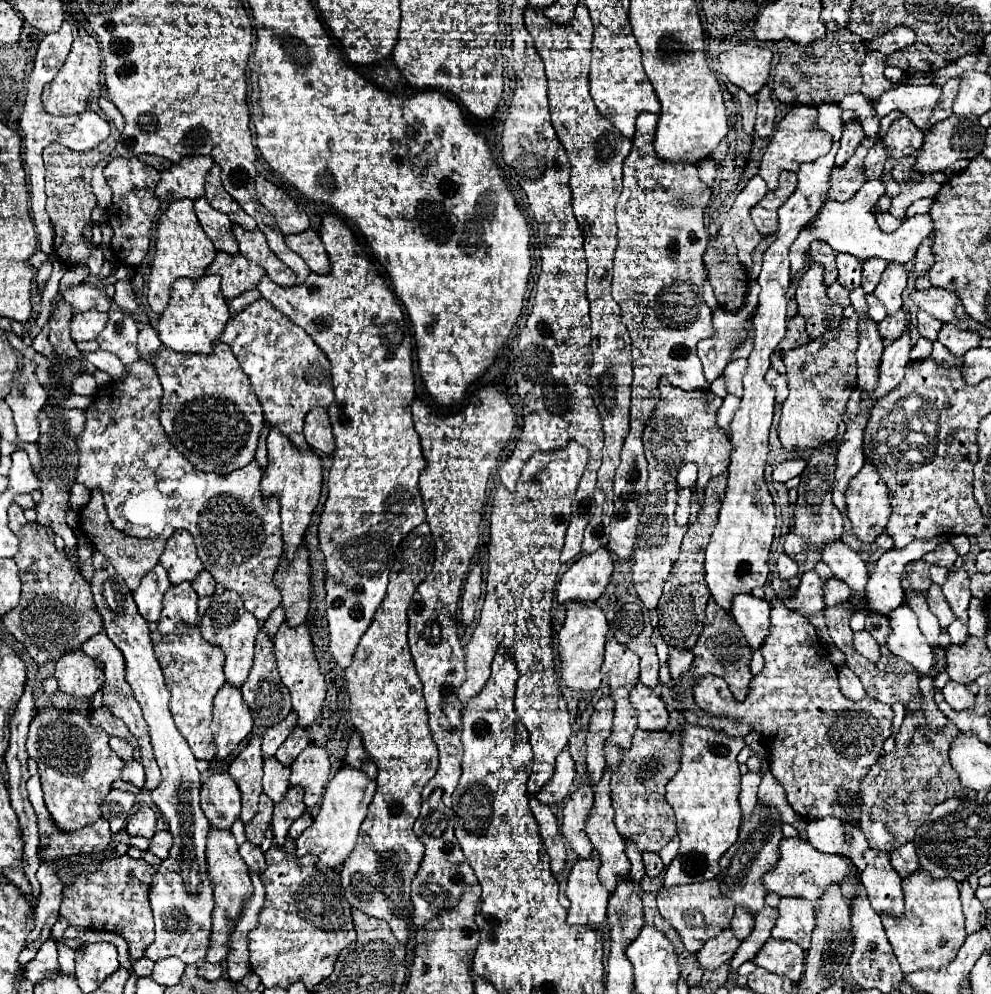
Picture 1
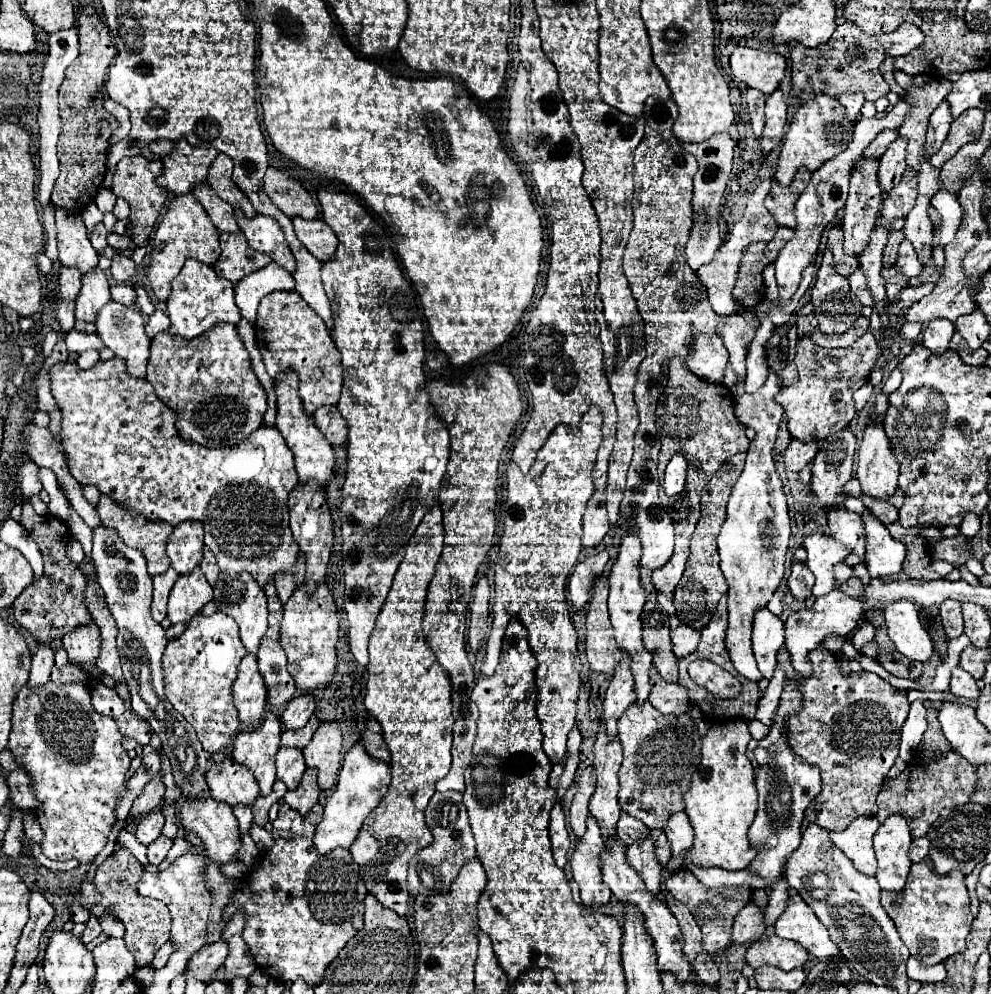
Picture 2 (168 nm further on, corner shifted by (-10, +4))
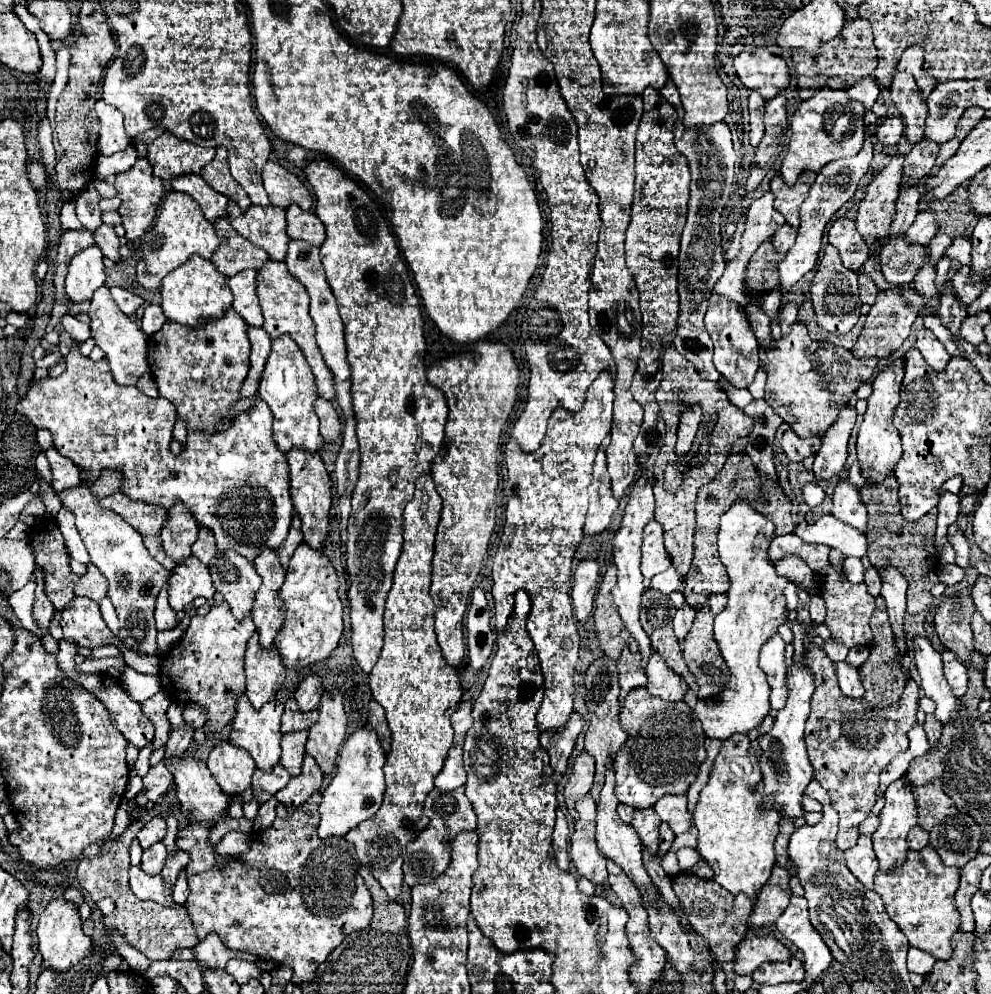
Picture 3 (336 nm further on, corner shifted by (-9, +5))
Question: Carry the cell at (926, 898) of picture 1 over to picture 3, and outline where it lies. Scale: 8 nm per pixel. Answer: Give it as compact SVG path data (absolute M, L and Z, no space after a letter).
M926 847L922 851L908 851L906 863L894 873L878 871L874 891L882 897L886 913L896 921L912 947L918 947L936 959L948 959L952 955L950 939L960 929L960 913L954 905L954 893L960 885L960 871L956 867L944 867L938 861L934 867L926 865L928 851L934 849Z

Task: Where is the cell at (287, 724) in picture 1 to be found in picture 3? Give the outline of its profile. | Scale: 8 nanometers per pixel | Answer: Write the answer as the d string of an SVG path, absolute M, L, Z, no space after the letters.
M308 675L308 677L298 685L298 689L296 689L296 693L294 693L294 699L296 699L300 711L302 711L302 713L308 713L308 711L312 711L312 709L318 707L322 693L324 693L324 687L322 687L320 677L318 677L318 675Z

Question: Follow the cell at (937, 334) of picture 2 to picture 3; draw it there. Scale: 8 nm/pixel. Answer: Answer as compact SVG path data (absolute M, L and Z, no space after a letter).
M924 327L916 333L916 347L918 347L918 351L922 353L922 357L926 359L926 363L930 367L934 367L936 371L942 371L946 367L950 355L930 329Z

